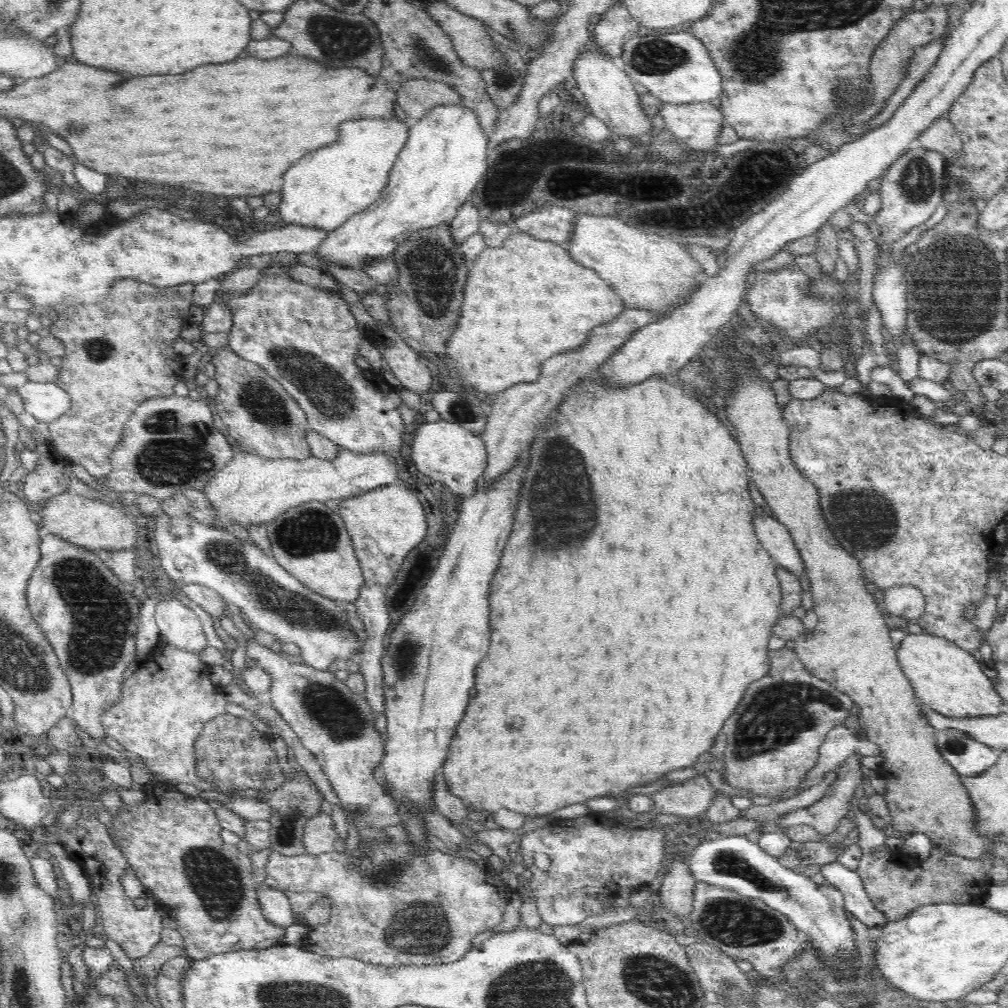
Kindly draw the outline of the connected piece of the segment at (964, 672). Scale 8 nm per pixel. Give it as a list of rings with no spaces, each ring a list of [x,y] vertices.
[[[924,632],[908,633],[896,649],[896,656],[902,672],[925,707],[950,718],[989,717],[1002,712],[1002,698],[998,696],[993,680],[984,675],[970,652],[950,640]]]

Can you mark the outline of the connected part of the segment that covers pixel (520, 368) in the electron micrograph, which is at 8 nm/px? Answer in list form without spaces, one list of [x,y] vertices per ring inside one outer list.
[[[514,230],[504,244],[499,247],[486,247],[478,256],[473,260],[469,267],[468,282],[466,282],[466,290],[464,290],[464,302],[462,302],[462,314],[458,318],[458,326],[454,328],[454,334],[448,338],[448,344],[445,345],[444,355],[440,357],[445,360],[446,368],[450,373],[448,384],[452,384],[455,388],[463,391],[469,391],[480,399],[484,393],[499,393],[511,386],[523,382],[534,382],[540,372],[540,364],[550,358],[556,356],[560,352],[571,351],[578,348],[588,340],[588,334],[594,326],[604,326],[612,320],[616,320],[618,315],[626,310],[626,306],[622,298],[616,294],[614,289],[595,271],[591,268],[586,268],[578,264],[575,260],[570,258],[568,251],[563,245],[558,243],[538,240],[536,237],[529,235],[526,232]]]

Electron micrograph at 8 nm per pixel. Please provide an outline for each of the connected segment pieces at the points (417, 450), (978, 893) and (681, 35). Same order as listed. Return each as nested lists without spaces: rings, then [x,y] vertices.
[[[440,419],[437,422],[417,423],[414,442],[410,448],[410,458],[421,472],[420,478],[442,482],[445,488],[452,490],[454,496],[474,493],[477,480],[483,475],[487,465],[487,452],[480,434],[465,430],[460,425]]]
[[[934,843],[930,859],[916,860],[902,854],[902,851],[889,849],[884,844],[874,853],[864,853],[856,871],[875,907],[884,913],[886,921],[896,922],[927,904],[974,904],[980,901],[992,885],[988,879],[988,870],[995,862],[992,855],[977,860],[948,855]]]
[[[685,27],[682,32],[658,34],[658,32],[643,32],[629,38],[622,47],[622,54],[619,56],[624,62],[623,71],[635,82],[639,82],[648,90],[648,93],[656,96],[664,103],[688,104],[704,101],[711,101],[722,97],[722,77],[719,70],[710,60],[705,46],[698,40],[691,31]]]

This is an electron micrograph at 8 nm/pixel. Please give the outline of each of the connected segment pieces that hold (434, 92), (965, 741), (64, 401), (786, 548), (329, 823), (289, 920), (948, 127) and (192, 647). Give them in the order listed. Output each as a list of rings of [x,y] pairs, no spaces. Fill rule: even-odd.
[[[408,79],[399,84],[397,104],[410,121],[419,121],[435,106],[462,105],[462,98],[450,85],[426,79]]]
[[[943,728],[935,731],[936,746],[946,762],[961,776],[980,775],[996,764],[1000,752],[982,744],[960,730]]]
[[[28,382],[16,389],[23,400],[25,411],[32,414],[37,422],[47,425],[68,412],[71,404],[69,394],[53,382]]]
[[[759,510],[752,520],[758,540],[778,566],[796,576],[805,575],[805,565],[789,530],[774,516]]]
[[[324,812],[311,819],[304,830],[303,846],[305,855],[317,856],[331,850],[332,842],[338,840],[332,816]]]
[[[263,884],[258,890],[259,903],[263,909],[264,919],[276,927],[287,929],[295,924],[291,903],[283,891],[276,891],[272,887]]]
[[[948,112],[939,116],[924,132],[921,132],[915,144],[924,150],[939,152],[948,160],[955,159],[964,146],[958,131],[948,119]]]
[[[173,597],[169,601],[158,601],[155,619],[162,641],[195,653],[208,646],[200,620],[183,601]]]

